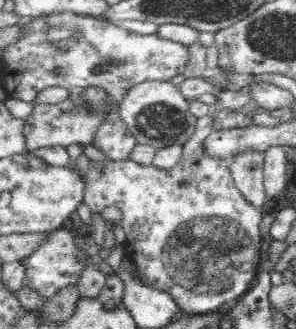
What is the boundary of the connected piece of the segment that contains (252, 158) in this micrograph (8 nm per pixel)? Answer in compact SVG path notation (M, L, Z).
M244 151L228 161L236 188L254 208L261 210L268 198L264 188L264 153Z

